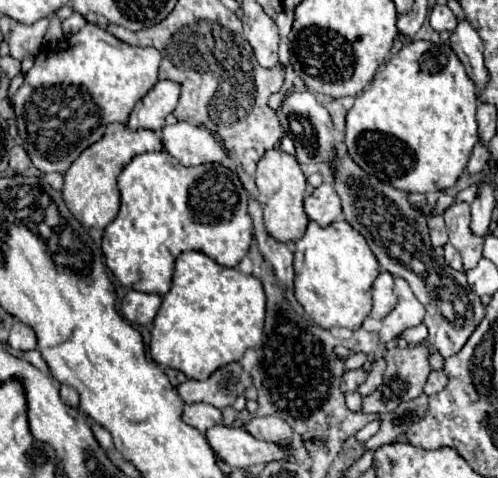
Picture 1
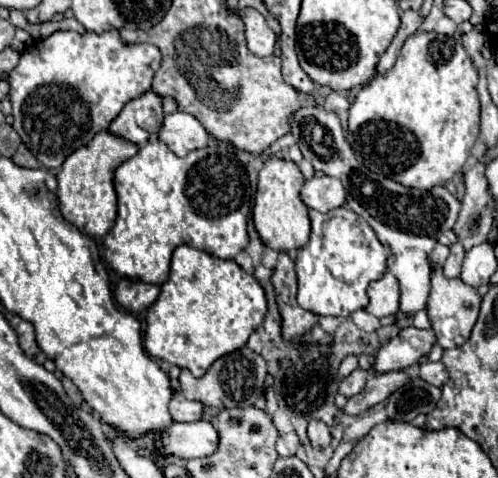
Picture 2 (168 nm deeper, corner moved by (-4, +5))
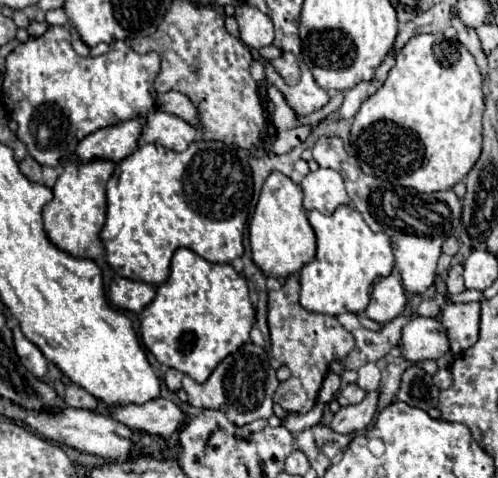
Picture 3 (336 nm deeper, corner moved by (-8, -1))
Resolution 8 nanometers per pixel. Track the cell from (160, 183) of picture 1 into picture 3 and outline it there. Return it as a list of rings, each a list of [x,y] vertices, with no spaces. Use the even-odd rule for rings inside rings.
[[[204,139],[192,141],[182,153],[160,145],[138,145],[132,155],[116,163],[116,169],[106,185],[106,197],[108,213],[100,239],[106,249],[108,263],[126,279],[150,285],[164,283],[170,275],[172,253],[180,247],[188,247],[212,263],[230,263],[232,259],[242,257],[242,235],[252,205],[252,171],[246,157],[242,157],[236,147]]]

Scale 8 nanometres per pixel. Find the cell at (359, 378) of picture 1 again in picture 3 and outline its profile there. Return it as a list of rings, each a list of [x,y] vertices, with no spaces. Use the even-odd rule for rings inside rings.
[[[350,383],[350,385],[346,385],[338,391],[336,399],[338,399],[340,405],[354,405],[354,403],[360,403],[364,399],[364,395],[366,393],[356,383]]]

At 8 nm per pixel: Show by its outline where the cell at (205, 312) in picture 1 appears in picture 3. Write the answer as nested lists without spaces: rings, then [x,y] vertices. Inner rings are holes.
[[[178,249],[172,257],[170,277],[156,287],[156,297],[140,313],[140,337],[144,347],[158,359],[158,363],[190,375],[194,381],[204,383],[214,367],[232,351],[248,341],[254,325],[254,307],[248,297],[246,279],[232,269],[232,265],[210,263],[190,249]]]

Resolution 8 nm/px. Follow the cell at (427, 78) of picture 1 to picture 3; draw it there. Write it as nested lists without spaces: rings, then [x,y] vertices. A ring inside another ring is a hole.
[[[420,33],[396,55],[396,63],[384,85],[362,103],[350,129],[350,143],[356,149],[358,165],[366,175],[416,191],[446,191],[462,181],[480,157],[482,115],[482,75],[470,51],[460,41],[446,39],[442,33]]]

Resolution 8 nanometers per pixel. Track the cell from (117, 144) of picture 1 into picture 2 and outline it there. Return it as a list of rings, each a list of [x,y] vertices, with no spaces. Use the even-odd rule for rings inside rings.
[[[100,131],[94,139],[76,149],[62,165],[58,173],[58,199],[60,211],[68,223],[78,227],[82,233],[90,237],[104,237],[108,229],[114,225],[118,213],[118,199],[114,191],[114,171],[138,153],[140,145],[130,143],[110,131]]]

